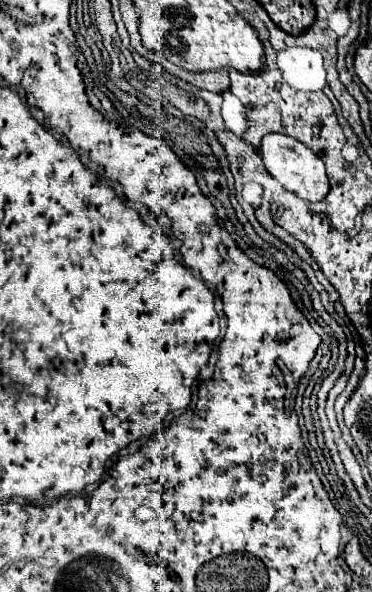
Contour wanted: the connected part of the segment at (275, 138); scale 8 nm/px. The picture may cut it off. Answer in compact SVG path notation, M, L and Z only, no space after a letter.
M268 133L264 135L258 153L264 161L266 171L290 193L294 193L300 199L306 201L322 201L328 191L330 191L330 183L324 171L324 163L300 141L288 137L288 135L280 135L280 133Z

